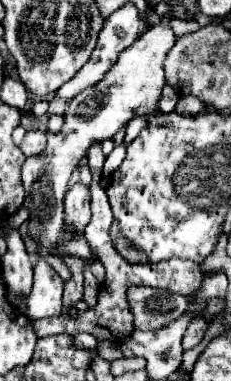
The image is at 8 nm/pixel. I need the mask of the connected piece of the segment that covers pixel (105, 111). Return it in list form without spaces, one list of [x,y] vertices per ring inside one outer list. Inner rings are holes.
[[[162,18],[156,26],[146,28],[136,42],[126,48],[114,68],[106,74],[102,82],[98,82],[92,88],[86,88],[82,94],[78,94],[68,110],[64,112],[64,126],[58,134],[46,132],[48,144],[42,152],[42,156],[30,156],[26,158],[22,166],[22,184],[26,188],[26,198],[24,198],[24,208],[30,210],[28,228],[34,238],[34,242],[52,254],[56,252],[54,246],[62,246],[66,252],[78,254],[86,260],[86,270],[84,270],[84,300],[92,306],[96,302],[98,294],[98,280],[90,272],[92,264],[92,252],[88,248],[88,242],[84,236],[72,238],[68,246],[64,246],[64,194],[66,194],[66,184],[74,168],[80,164],[80,160],[88,154],[88,148],[92,144],[102,144],[104,140],[112,138],[122,126],[126,126],[134,116],[144,116],[144,114],[156,114],[156,106],[160,100],[160,92],[166,84],[164,80],[164,58],[174,46],[176,36],[172,28],[168,26],[168,18]],[[48,214],[48,216],[40,216]]]

